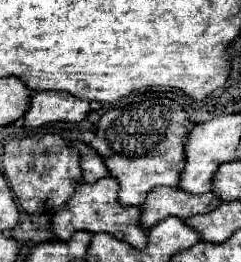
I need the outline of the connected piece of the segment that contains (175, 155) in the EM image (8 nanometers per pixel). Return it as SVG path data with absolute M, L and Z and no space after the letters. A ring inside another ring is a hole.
M151 98L109 110L97 124L95 140L89 144L93 150L83 142L71 142L81 156L81 178L83 182L91 184L105 178L109 170L109 176L119 180L119 204L141 206L151 188L177 186L179 170L183 168L185 160L183 140L187 138L191 126L193 124L189 122L187 112L169 98Z

